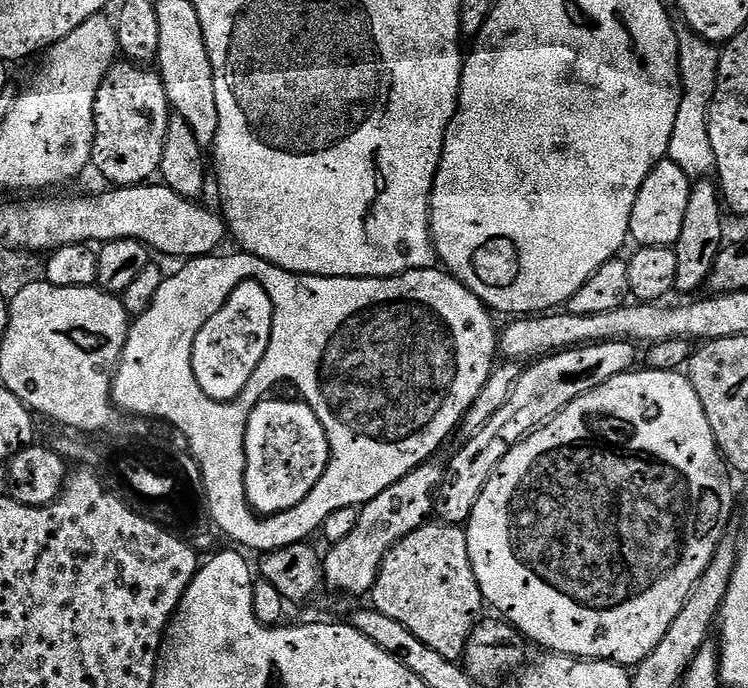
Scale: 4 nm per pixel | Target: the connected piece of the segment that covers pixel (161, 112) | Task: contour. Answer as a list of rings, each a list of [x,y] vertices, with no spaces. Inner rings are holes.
[[[131,62],[113,64],[98,86],[94,114],[96,133],[91,167],[97,168],[112,186],[151,181],[160,171],[162,146],[170,119],[168,95],[159,71]]]

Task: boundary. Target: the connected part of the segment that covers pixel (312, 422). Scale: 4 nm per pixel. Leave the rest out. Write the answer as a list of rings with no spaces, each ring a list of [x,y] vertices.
[[[261,402],[248,416],[244,435],[244,485],[248,504],[261,517],[292,509],[306,498],[325,473],[332,448],[322,422],[303,402]]]

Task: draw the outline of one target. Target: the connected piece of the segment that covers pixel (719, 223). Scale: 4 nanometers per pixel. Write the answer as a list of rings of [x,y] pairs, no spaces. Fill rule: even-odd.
[[[708,178],[697,179],[690,190],[690,202],[686,205],[682,234],[678,234],[678,242],[674,245],[678,258],[678,278],[675,287],[677,293],[696,292],[700,287],[703,289],[707,285],[714,270],[714,262],[726,243],[724,216],[726,217],[726,212],[722,207],[722,197],[717,185]]]

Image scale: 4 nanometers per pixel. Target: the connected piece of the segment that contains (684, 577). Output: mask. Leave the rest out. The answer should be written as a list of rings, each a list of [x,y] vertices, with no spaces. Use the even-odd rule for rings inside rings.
[[[676,370],[671,372],[640,371],[624,372],[618,378],[610,378],[610,382],[582,394],[582,398],[574,398],[574,402],[570,402],[570,406],[562,409],[543,428],[531,432],[522,442],[518,442],[518,446],[510,449],[506,458],[502,458],[502,462],[498,462],[498,470],[494,470],[494,474],[490,474],[466,525],[466,546],[470,554],[470,566],[474,570],[474,578],[484,595],[485,605],[489,609],[497,608],[501,612],[497,613],[511,624],[525,641],[533,640],[534,643],[541,644],[544,650],[552,654],[576,656],[580,660],[613,660],[614,663],[625,666],[635,666],[641,660],[645,660],[650,654],[650,650],[654,650],[654,646],[658,646],[658,642],[662,642],[662,634],[666,634],[666,630],[670,630],[670,622],[674,622],[674,618],[678,618],[678,610],[682,610],[690,590],[694,590],[698,578],[702,578],[702,570],[706,570],[706,566],[710,566],[710,558],[714,558],[717,544],[729,531],[728,523],[732,520],[732,480],[728,477],[730,469],[724,457],[720,455],[720,447],[717,446],[714,434],[710,430],[710,422],[706,422],[706,410],[702,410],[702,402],[698,398],[694,386],[688,380],[687,375]]]

